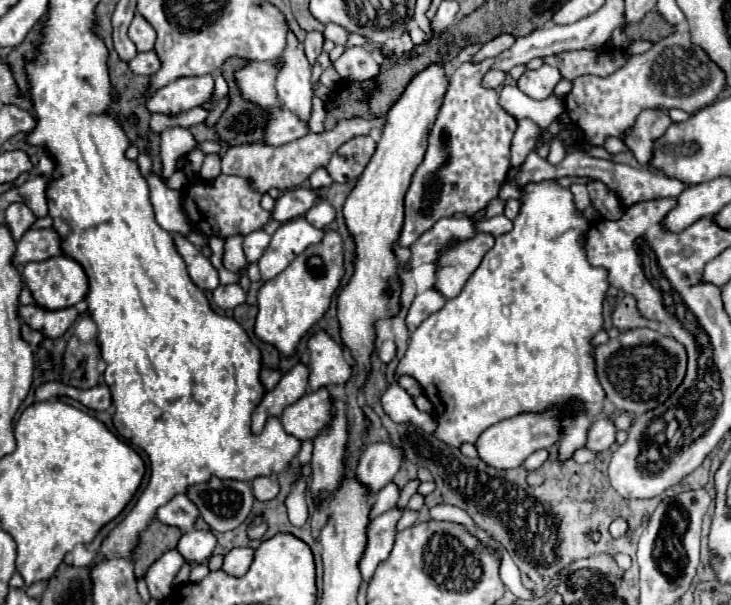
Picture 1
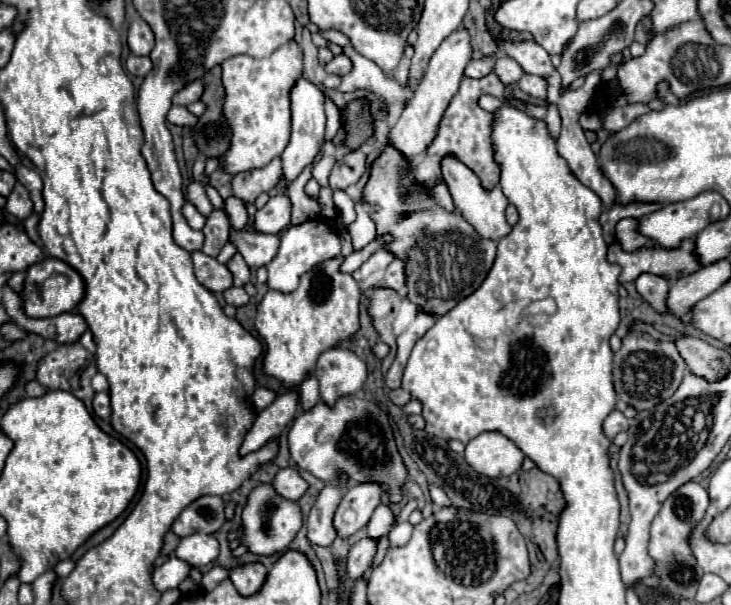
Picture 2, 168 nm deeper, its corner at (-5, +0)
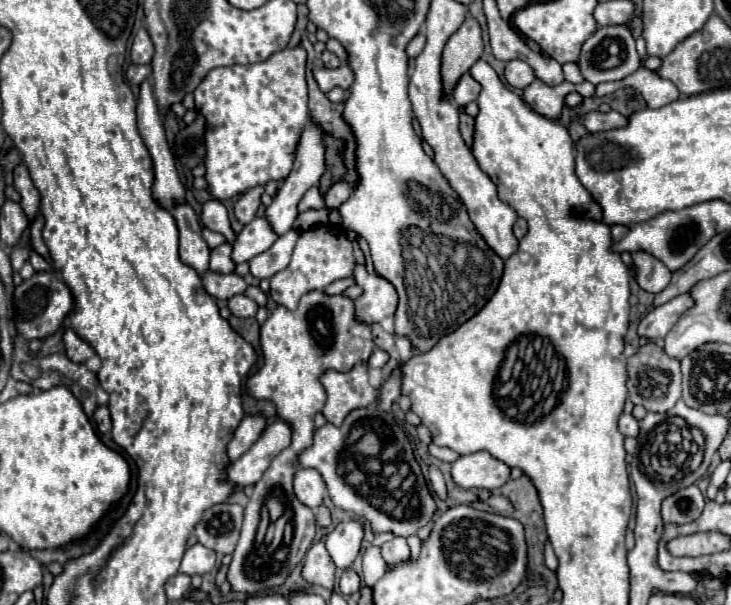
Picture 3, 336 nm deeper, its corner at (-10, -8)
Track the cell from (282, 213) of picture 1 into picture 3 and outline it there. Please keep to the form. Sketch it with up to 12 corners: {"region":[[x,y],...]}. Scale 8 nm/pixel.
{"region":[[264,216],[254,218],[232,242],[232,262],[252,260],[278,236]]}

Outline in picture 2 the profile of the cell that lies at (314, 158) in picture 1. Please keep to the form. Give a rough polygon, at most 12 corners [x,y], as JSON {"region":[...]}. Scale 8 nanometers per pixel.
{"region":[[281,158],[233,176],[233,194],[255,202],[281,182]]}

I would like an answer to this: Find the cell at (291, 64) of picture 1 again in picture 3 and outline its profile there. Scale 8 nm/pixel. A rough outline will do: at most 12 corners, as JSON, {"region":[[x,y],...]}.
{"region":[[310,122],[292,172],[266,208],[276,236],[292,228],[300,198],[324,174],[322,130]]}

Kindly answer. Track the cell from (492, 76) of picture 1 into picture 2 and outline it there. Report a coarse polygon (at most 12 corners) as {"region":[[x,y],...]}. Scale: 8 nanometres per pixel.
{"region":[[501,54],[493,72],[505,86],[525,74],[513,58]]}

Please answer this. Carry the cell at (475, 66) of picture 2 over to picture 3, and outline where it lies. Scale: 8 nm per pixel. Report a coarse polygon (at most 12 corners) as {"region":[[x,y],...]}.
{"region":[[464,74],[452,88],[458,106],[474,102],[480,84]]}

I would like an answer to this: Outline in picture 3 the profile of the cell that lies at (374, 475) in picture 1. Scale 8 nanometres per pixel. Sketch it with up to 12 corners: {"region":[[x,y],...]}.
{"region":[[338,524],[324,540],[336,564],[346,570],[358,556],[364,528]]}

